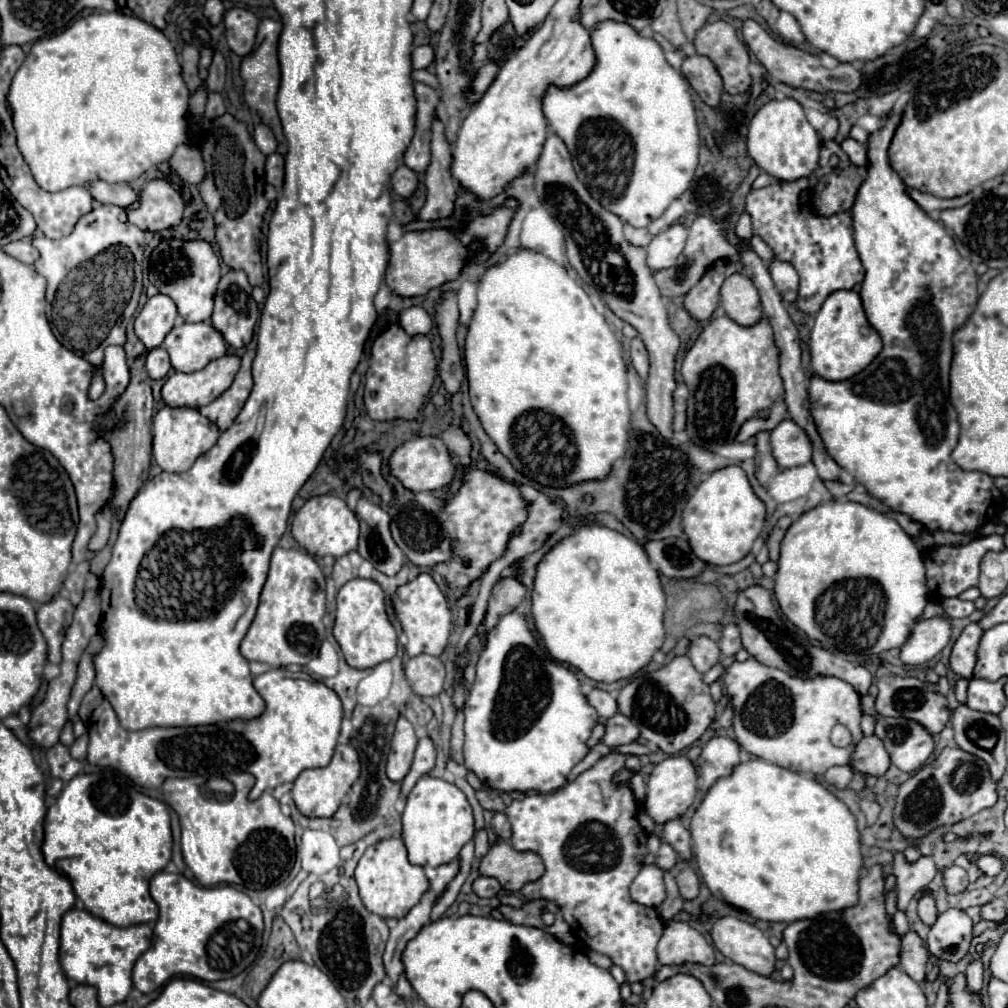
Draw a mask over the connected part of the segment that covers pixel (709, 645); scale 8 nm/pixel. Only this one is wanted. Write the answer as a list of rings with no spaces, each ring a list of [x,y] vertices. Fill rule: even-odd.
[[[707,636],[695,638],[695,640],[691,642],[691,646],[689,646],[689,652],[687,652],[687,656],[689,656],[691,662],[693,662],[693,666],[695,666],[699,672],[707,672],[713,664],[717,664],[717,662],[719,662],[719,654],[721,654],[721,650],[719,650],[717,642],[713,642],[713,640],[707,638]]]

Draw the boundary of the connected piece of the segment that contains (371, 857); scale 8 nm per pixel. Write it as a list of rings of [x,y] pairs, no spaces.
[[[387,838],[373,844],[359,860],[355,880],[365,908],[369,908],[369,912],[373,914],[379,914],[381,918],[403,918],[413,906],[419,904],[421,896],[429,890],[425,870],[421,866],[413,866],[407,860],[403,838]]]

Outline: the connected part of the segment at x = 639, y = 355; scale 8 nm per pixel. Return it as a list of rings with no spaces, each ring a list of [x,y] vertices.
[[[633,338],[631,340],[631,362],[633,362],[633,368],[637,370],[637,374],[641,376],[641,380],[647,380],[647,374],[649,374],[649,358],[647,358],[647,350],[641,342],[641,338]]]

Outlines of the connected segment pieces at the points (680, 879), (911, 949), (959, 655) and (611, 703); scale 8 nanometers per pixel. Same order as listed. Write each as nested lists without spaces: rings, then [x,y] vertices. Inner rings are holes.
[[[679,860],[671,868],[671,876],[675,878],[683,898],[697,898],[699,896],[699,880],[697,880],[693,868],[689,864],[685,864],[685,860]]]
[[[909,930],[903,936],[903,946],[901,946],[901,968],[907,970],[907,974],[915,980],[915,982],[923,982],[925,980],[925,968],[927,968],[927,946],[925,942],[919,938],[919,934],[915,930]]]
[[[969,624],[961,636],[955,640],[951,658],[949,658],[949,668],[961,676],[961,678],[971,678],[973,668],[977,664],[977,646],[981,640],[981,626],[979,624]]]
[[[595,688],[595,690],[591,690],[591,692],[587,694],[587,702],[599,712],[601,718],[609,718],[609,716],[613,716],[613,714],[617,712],[617,702],[615,702],[615,698],[613,698],[609,692],[599,690],[599,688]]]

